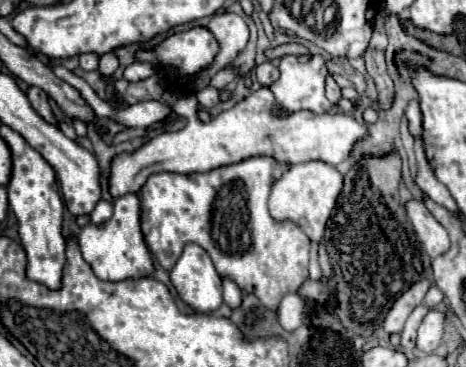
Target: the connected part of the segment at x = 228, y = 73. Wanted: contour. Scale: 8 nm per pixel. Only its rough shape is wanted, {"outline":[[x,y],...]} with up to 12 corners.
{"outline":[[234,65],[220,69],[210,79],[216,89],[226,87],[238,77]]}

